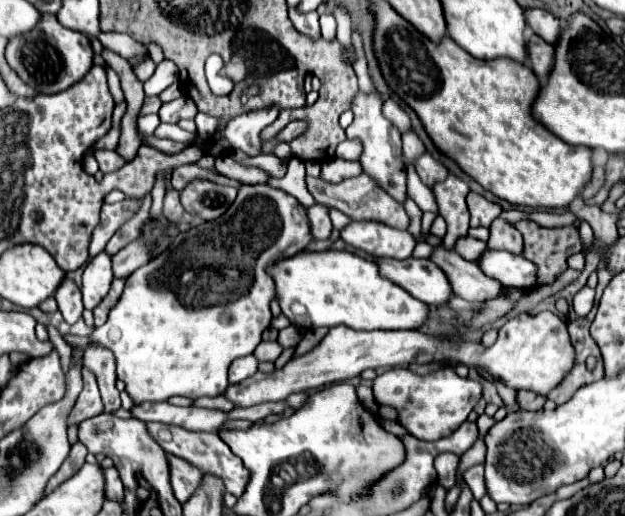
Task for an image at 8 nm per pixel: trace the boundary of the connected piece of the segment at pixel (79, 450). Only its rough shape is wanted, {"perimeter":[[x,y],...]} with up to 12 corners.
{"perimeter":[[77,441],[67,461],[49,479],[47,493],[81,469],[87,457],[85,445]]}

